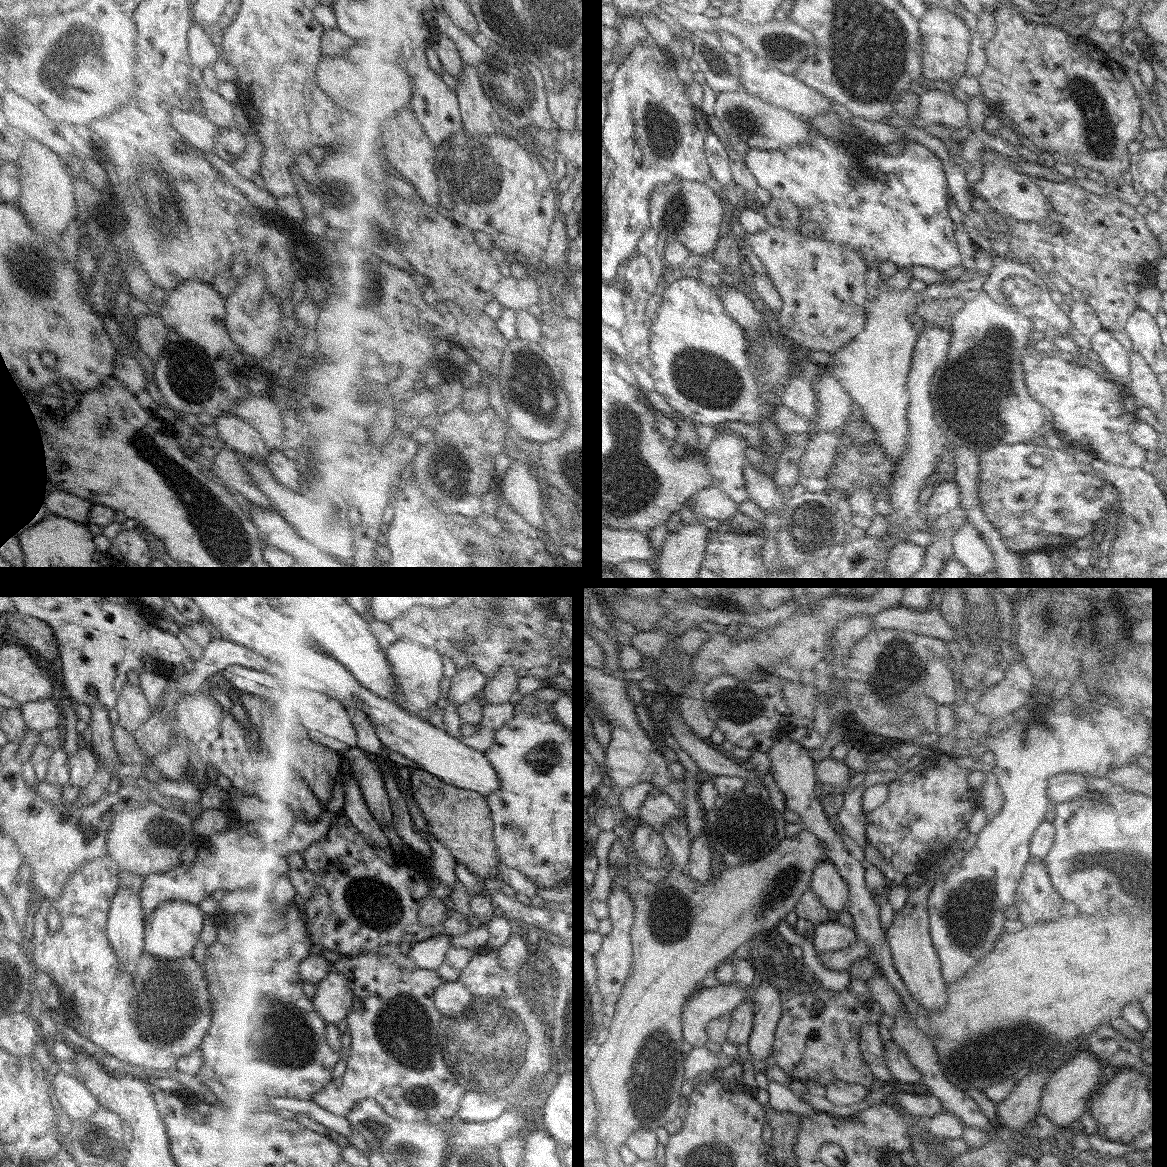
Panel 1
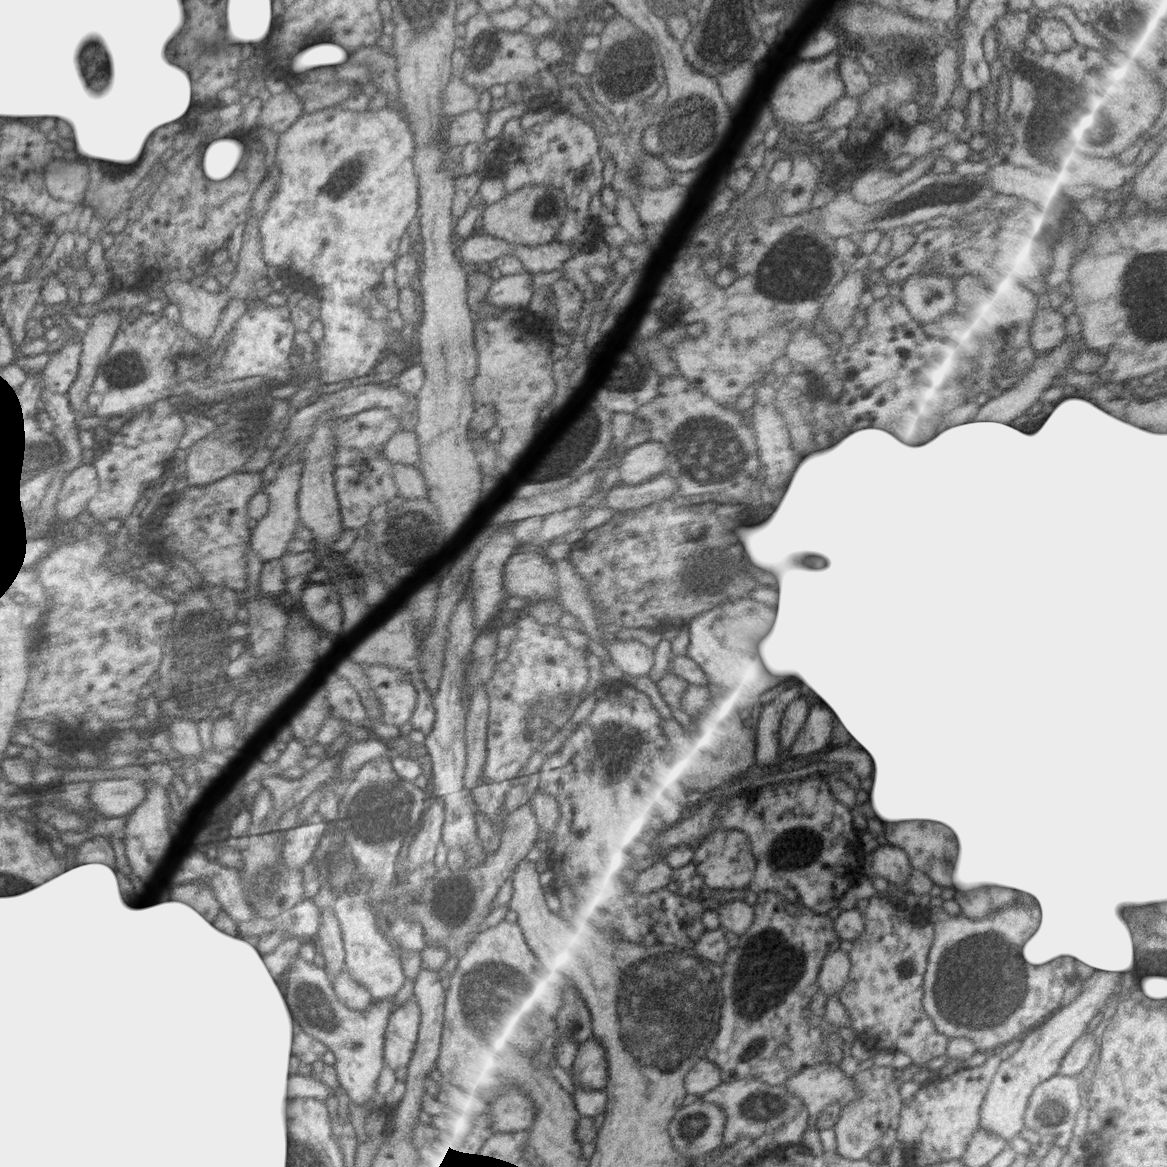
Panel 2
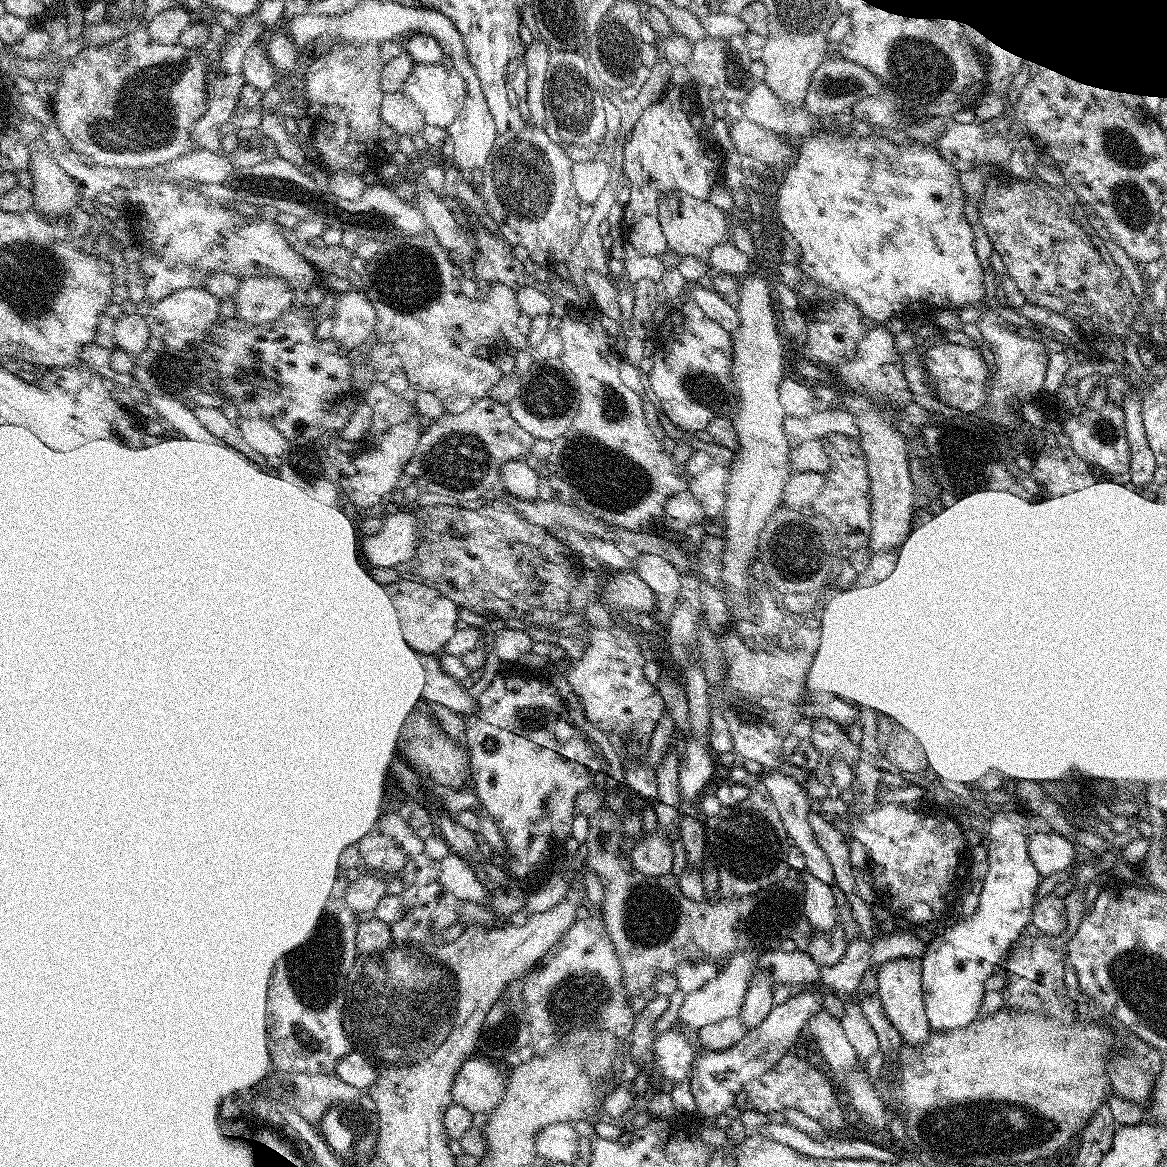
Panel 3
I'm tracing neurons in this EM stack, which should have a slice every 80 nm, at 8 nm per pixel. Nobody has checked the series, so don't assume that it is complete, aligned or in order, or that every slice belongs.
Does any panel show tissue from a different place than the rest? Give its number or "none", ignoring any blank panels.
none

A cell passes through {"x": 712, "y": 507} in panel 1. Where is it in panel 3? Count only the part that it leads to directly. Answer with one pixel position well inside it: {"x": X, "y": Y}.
{"x": 681, "y": 511}

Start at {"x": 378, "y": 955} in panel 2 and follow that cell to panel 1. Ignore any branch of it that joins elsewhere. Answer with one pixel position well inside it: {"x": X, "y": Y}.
{"x": 706, "y": 1004}

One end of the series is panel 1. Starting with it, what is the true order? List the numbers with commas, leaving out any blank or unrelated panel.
1, 3, 2

